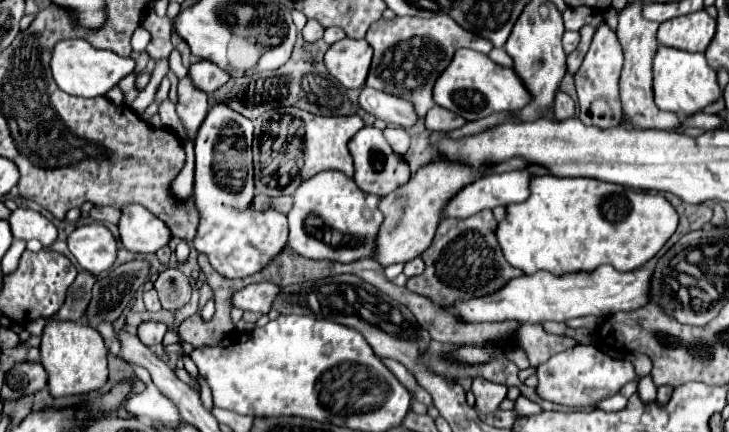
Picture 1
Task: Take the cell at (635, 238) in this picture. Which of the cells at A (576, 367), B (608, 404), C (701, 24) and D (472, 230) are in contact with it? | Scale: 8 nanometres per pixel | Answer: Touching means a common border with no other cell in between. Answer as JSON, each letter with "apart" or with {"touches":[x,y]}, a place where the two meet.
{"A":"apart","B":"apart","C":"apart","D":{"touches":[502,252]}}

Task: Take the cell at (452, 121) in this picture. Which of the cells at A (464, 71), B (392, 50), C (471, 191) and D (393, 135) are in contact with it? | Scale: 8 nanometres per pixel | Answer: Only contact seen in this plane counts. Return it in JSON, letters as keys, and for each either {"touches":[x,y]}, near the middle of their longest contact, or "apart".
{"A":{"touches":[452,112]},"B":{"touches":[428,111]},"C":"apart","D":"apart"}

